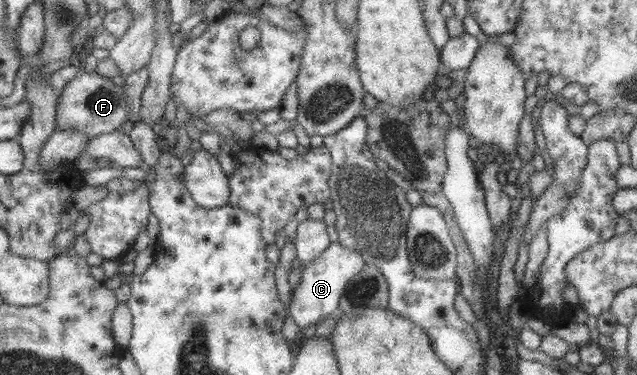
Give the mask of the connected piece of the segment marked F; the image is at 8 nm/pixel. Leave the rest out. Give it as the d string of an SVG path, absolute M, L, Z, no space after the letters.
M81 70L79 75L69 82L69 85L60 95L58 105L58 127L57 131L69 128L85 132L92 138L101 134L119 131L127 121L130 121L130 103L124 86L113 83L107 76L98 71L87 73Z

